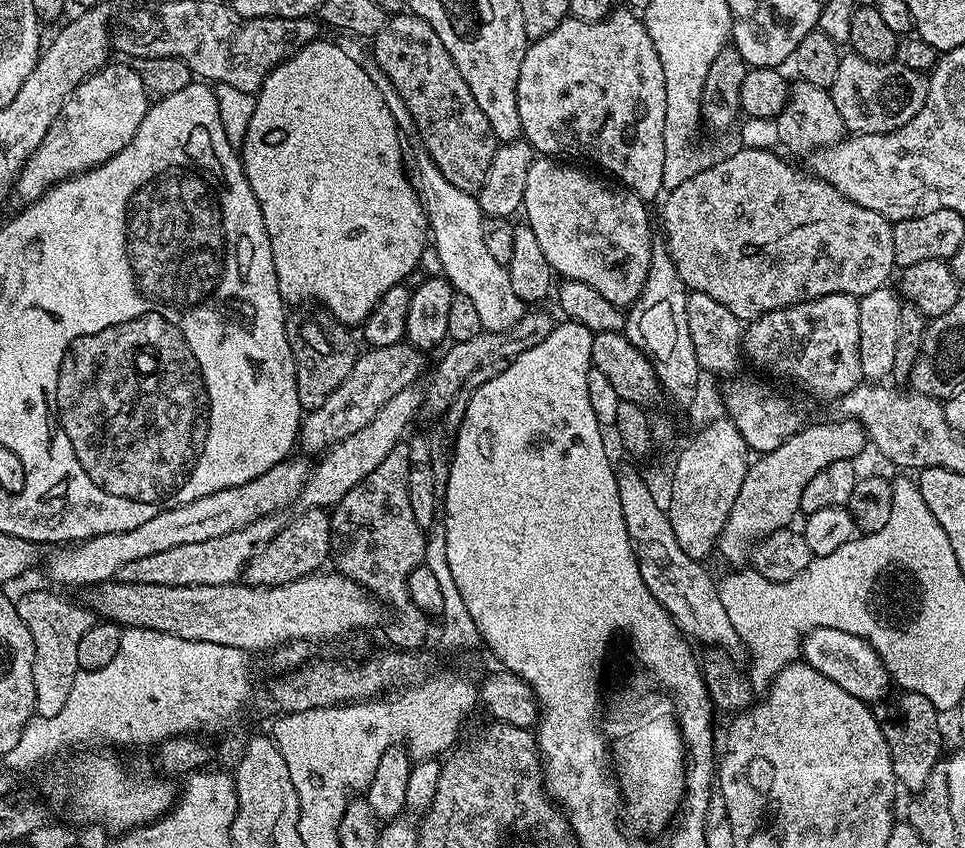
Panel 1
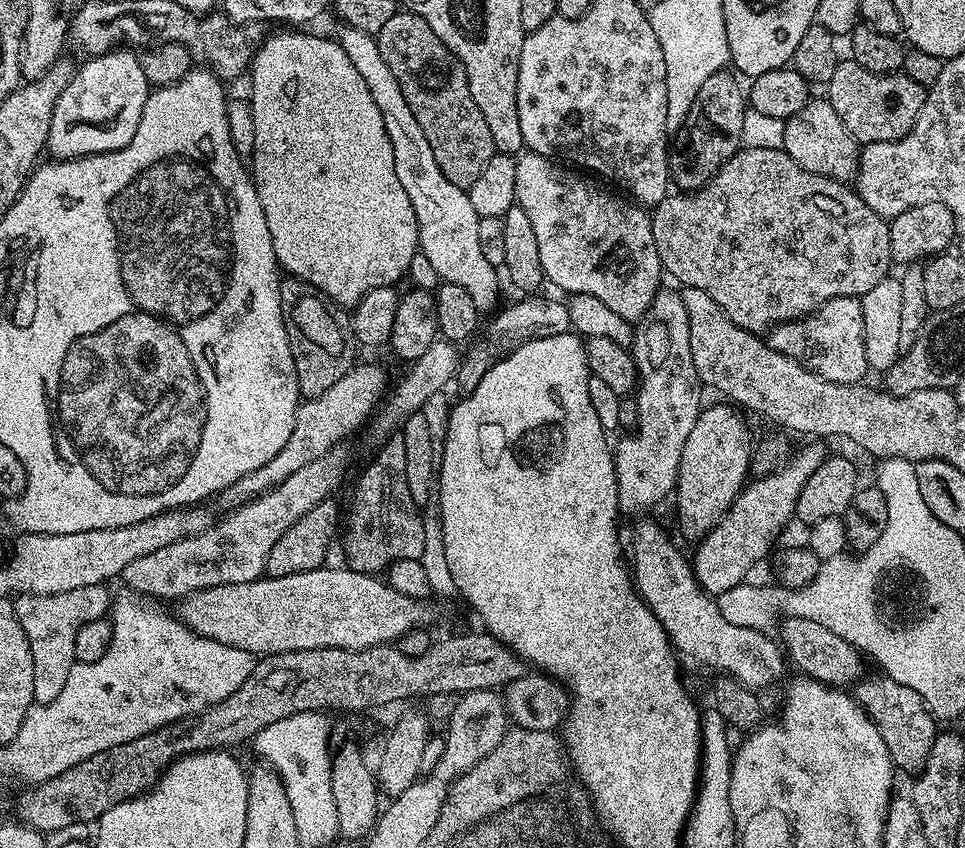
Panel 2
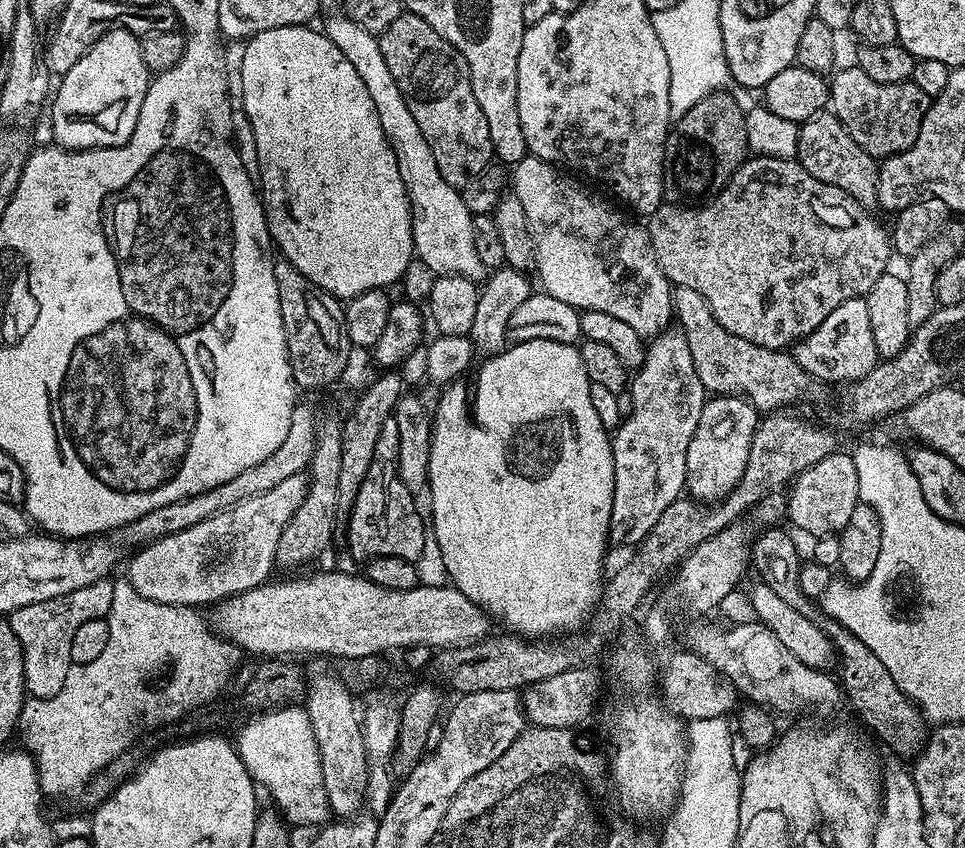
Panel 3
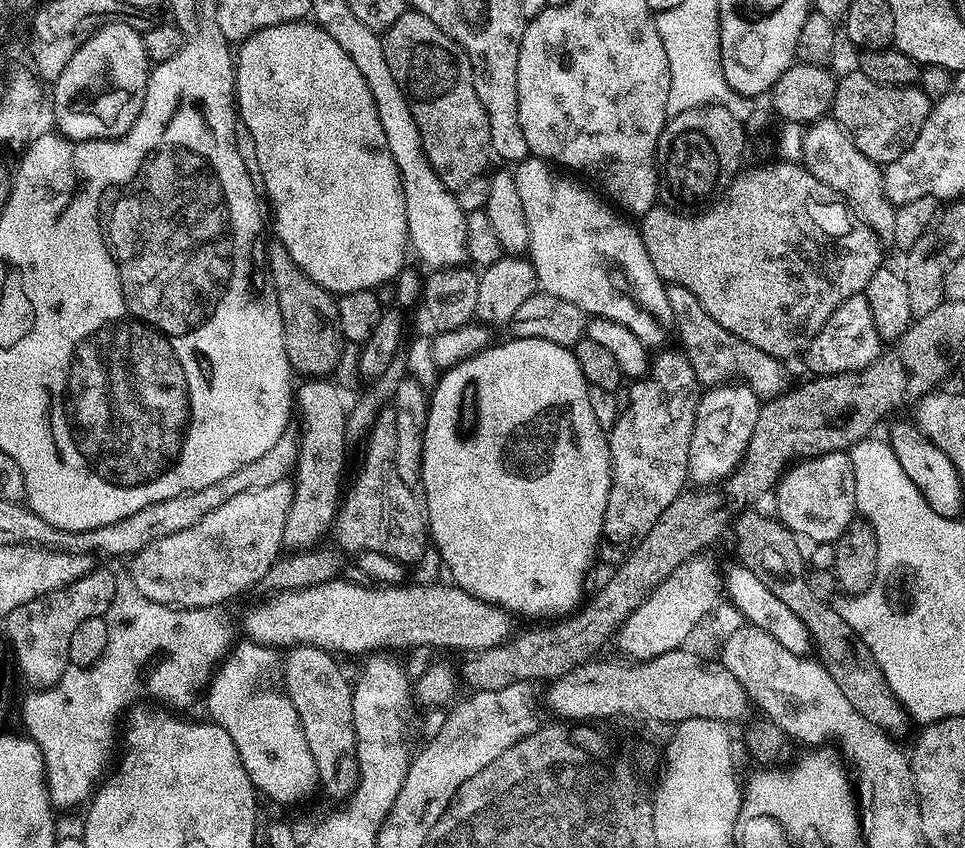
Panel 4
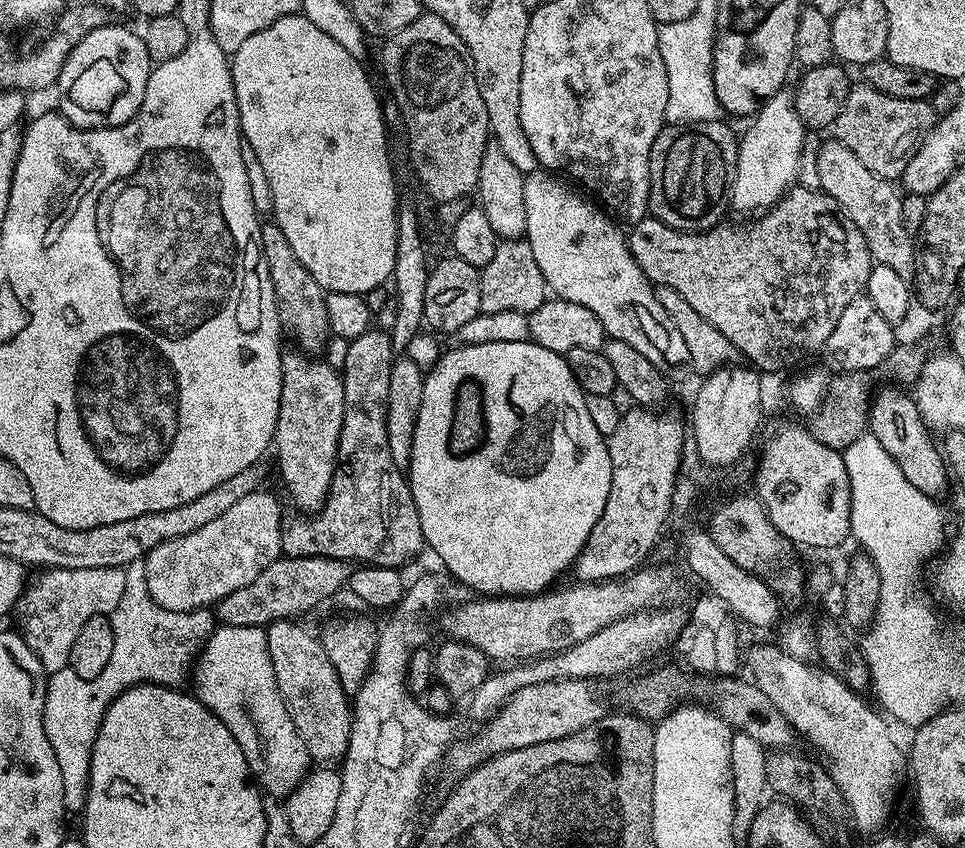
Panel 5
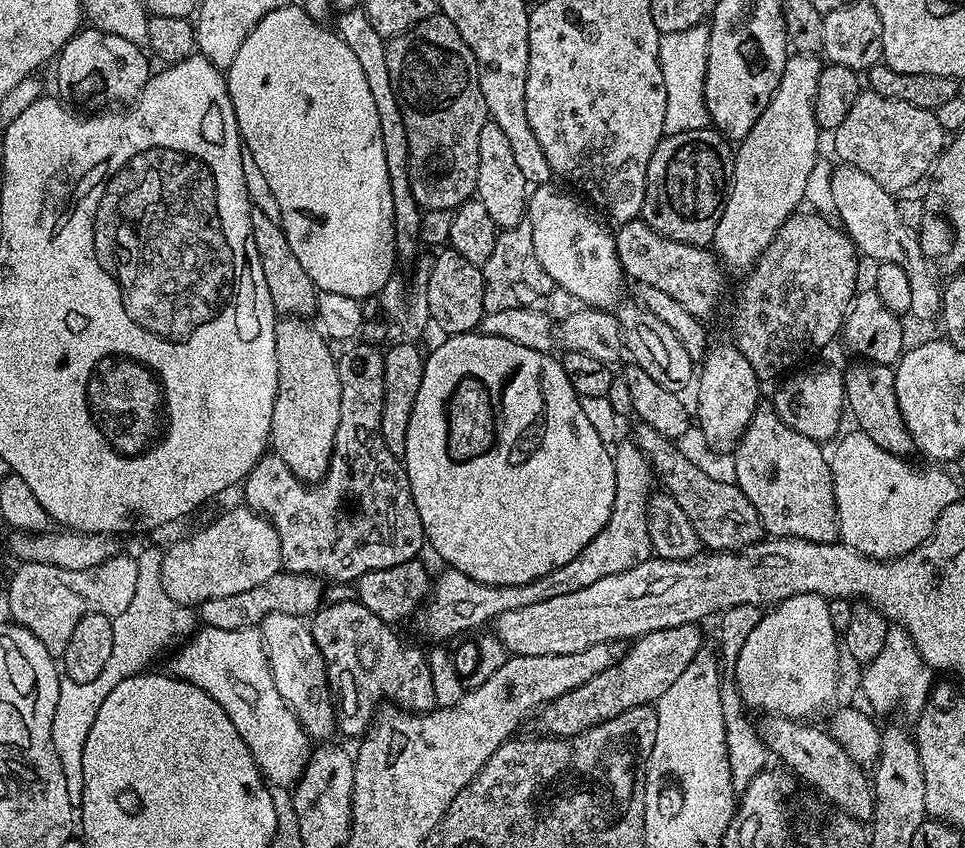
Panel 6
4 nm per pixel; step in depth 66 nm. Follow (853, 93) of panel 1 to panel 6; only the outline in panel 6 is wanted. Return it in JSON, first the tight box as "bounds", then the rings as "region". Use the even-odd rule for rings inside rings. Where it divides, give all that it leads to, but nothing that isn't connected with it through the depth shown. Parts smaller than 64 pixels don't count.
{"bounds":[832,90,946,194],"region":[[[871,90],[861,91],[833,136],[836,136],[832,144],[836,147],[837,161],[853,164],[862,174],[870,174],[878,186],[893,194],[904,194],[900,192],[914,187],[930,172],[946,147],[946,131],[939,125],[933,109],[882,98],[882,94]]]}

